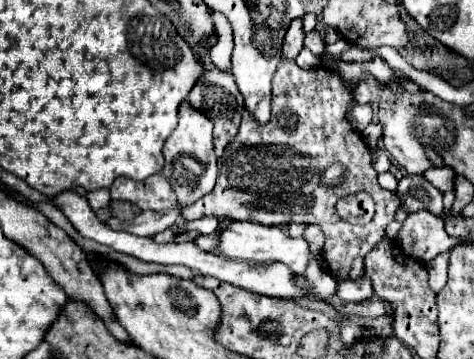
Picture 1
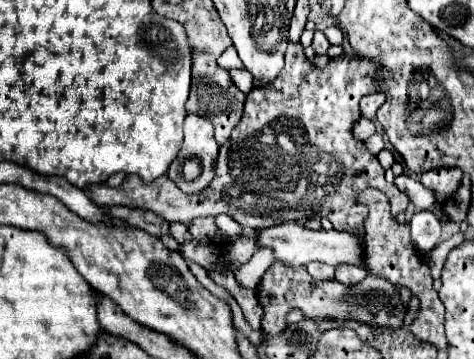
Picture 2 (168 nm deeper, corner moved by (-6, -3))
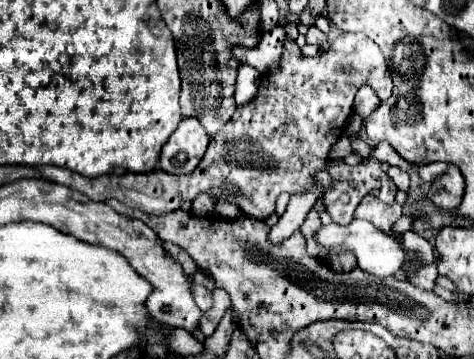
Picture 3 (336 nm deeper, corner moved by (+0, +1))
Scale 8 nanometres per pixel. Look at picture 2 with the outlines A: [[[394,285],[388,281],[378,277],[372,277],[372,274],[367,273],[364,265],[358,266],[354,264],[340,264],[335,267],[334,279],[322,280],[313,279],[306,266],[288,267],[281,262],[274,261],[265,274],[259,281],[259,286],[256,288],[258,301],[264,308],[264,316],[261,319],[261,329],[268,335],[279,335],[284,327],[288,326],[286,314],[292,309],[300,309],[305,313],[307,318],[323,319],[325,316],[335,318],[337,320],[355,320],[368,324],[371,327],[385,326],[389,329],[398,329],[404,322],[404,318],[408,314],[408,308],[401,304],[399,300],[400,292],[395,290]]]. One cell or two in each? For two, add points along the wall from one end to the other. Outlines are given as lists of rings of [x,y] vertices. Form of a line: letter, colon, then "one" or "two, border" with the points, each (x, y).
A: two, border (368, 273), (360, 282), (352, 286), (344, 285), (334, 279)

